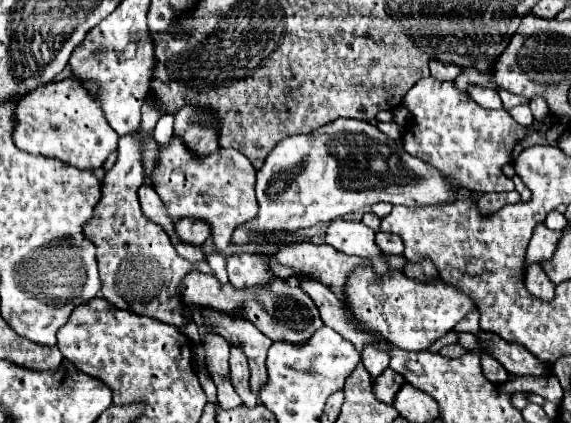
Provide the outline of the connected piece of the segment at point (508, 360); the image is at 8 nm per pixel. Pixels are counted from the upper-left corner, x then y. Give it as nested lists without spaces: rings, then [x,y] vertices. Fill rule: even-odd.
[[[481,332],[479,344],[487,344],[493,358],[499,360],[501,366],[513,376],[529,376],[529,374],[531,376],[545,376],[551,370],[545,362],[539,362],[539,358],[535,358],[523,346],[509,344],[505,340],[501,340],[497,334]]]

